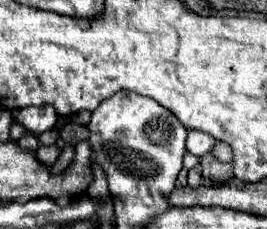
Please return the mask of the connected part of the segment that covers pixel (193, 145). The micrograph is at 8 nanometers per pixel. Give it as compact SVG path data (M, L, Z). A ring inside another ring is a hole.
M188 131L188 139L186 139L186 149L198 157L202 157L204 153L208 153L214 147L214 137L202 131Z

